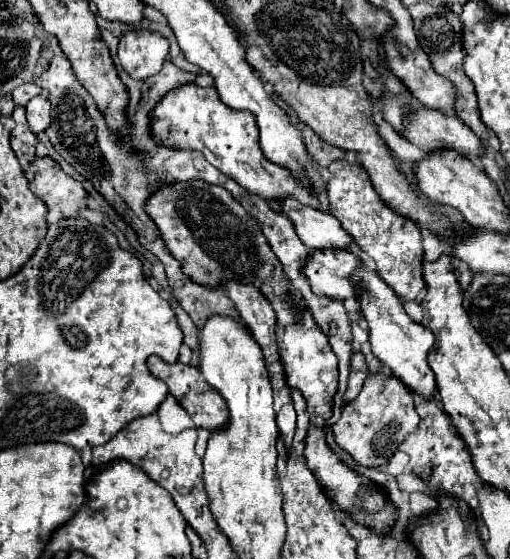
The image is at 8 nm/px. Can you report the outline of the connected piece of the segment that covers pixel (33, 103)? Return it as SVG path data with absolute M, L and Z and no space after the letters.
M37 95L33 97L27 105L27 123L29 123L29 129L37 135L37 133L43 133L49 123L51 123L51 103L47 97L43 95Z

